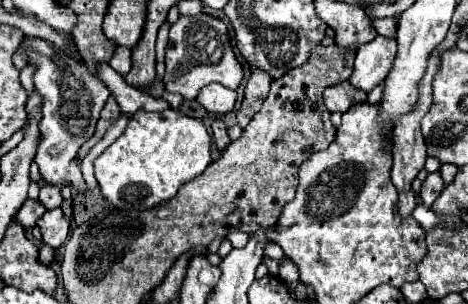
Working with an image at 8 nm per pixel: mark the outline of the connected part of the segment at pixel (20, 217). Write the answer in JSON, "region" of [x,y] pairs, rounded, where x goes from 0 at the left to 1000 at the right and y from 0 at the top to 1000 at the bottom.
{"region":[[[60,651],[60,658],[51,664],[51,678],[38,691],[34,724],[60,757],[60,750],[73,750],[73,743],[77,743],[77,724],[81,724],[94,697],[98,697],[98,684],[90,678],[85,658],[68,658],[68,651]]]}

